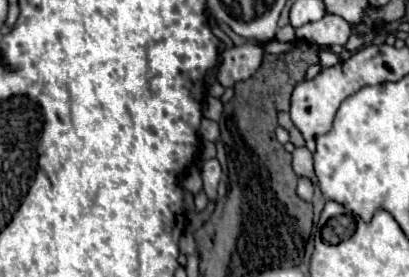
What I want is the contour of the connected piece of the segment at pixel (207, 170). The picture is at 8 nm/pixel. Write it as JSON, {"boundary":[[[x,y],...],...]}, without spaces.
{"boundary":[[[215,158],[203,162],[201,174],[203,174],[203,190],[205,190],[207,198],[211,202],[215,202],[217,200],[217,184],[221,180],[221,166],[219,166],[219,162]]]}

